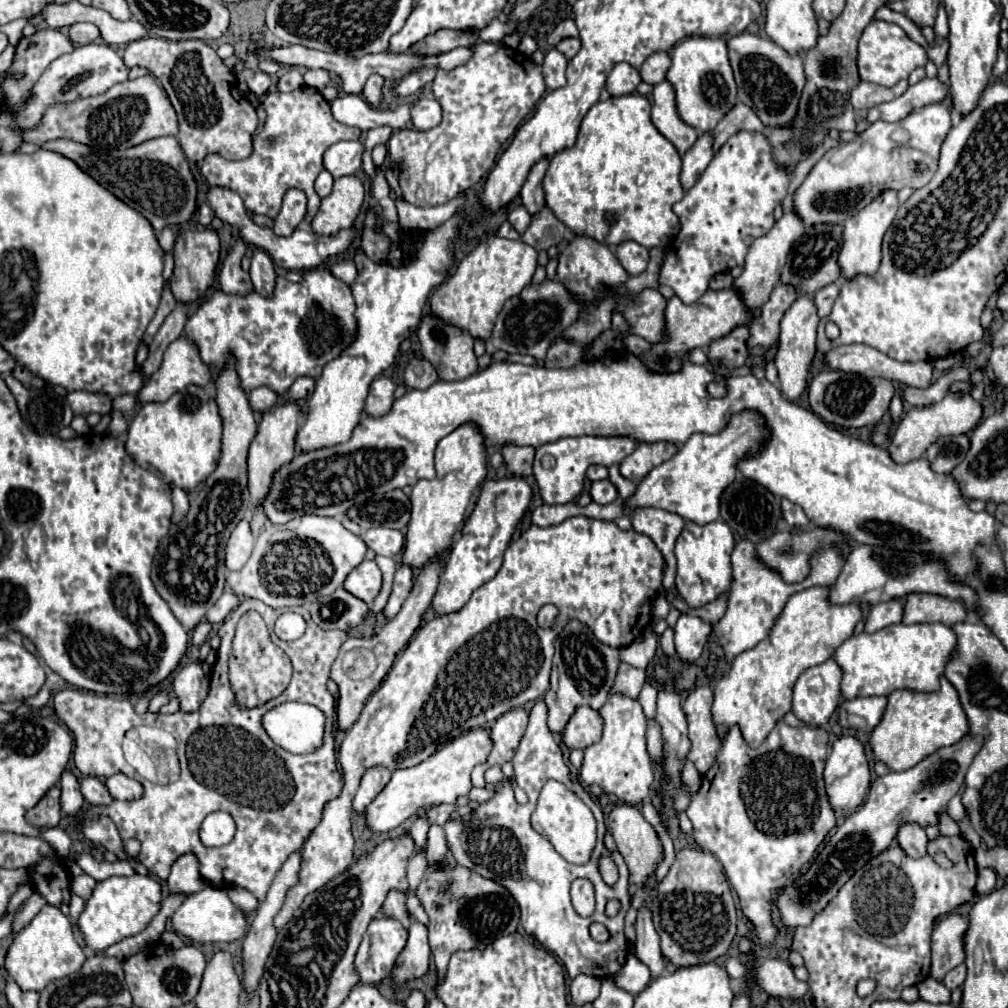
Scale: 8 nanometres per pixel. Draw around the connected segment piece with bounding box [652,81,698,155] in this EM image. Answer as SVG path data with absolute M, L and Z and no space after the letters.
M662 81L654 87L654 107L652 107L652 123L656 129L674 143L674 147L684 155L692 143L698 139L698 131L686 125L676 109L676 93L670 81Z

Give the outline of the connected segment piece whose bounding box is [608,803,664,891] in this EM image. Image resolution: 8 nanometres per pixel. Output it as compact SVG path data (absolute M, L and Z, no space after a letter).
M618 803L614 805L614 809L608 815L608 829L616 841L618 851L622 853L628 869L630 869L630 889L636 891L642 887L644 879L656 871L658 863L662 861L662 843L654 831L654 827L644 819L644 815L640 813L640 809L636 809L634 805L626 805L626 803Z

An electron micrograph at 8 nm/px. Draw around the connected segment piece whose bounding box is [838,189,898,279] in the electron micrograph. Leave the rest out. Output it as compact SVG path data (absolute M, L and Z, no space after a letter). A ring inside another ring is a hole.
M886 189L884 193L880 193L880 197L876 197L876 201L868 203L862 211L852 215L844 223L844 245L842 245L842 251L840 251L840 257L838 257L844 279L852 279L858 273L874 275L878 271L880 257L882 257L882 253L880 253L882 237L888 231L888 227L892 225L896 211L898 211L898 191Z

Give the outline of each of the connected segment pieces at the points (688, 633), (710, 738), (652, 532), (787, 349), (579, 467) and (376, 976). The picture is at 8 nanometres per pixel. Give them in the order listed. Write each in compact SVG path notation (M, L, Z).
M680 615L678 623L674 627L674 633L676 633L676 637L674 637L676 655L680 657L680 661L690 665L702 655L702 651L708 643L708 637L712 633L712 625L704 623L698 617Z
M710 685L696 687L684 701L684 713L690 731L688 735L692 741L688 761L696 765L700 775L704 775L714 765L722 747L722 739L712 721L712 711L710 711L712 701L714 701L714 691Z
M636 507L630 513L632 517L632 529L636 533L648 535L658 549L662 551L666 559L666 575L664 575L664 591L670 593L674 589L674 573L676 573L676 557L674 557L674 543L678 535L684 529L682 517L668 513L664 509L654 509L654 507Z
M800 295L790 309L786 311L784 319L782 319L782 329L780 329L780 343L778 343L778 353L776 353L776 367L778 367L778 375L780 375L780 391L786 399L794 401L802 395L802 391L806 389L806 377L808 377L808 369L810 363L814 359L816 353L816 329L818 329L818 313L816 313L816 305L812 301L812 295Z
M582 435L574 439L560 439L556 443L546 445L546 455L554 457L554 467L544 469L540 465L540 455L534 461L534 477L540 489L540 497L544 503L572 503L576 495L582 493L582 483L588 465L614 465L622 463L626 455L630 455L636 449L636 439L632 437L596 437L596 435Z
M388 917L372 919L354 961L360 983L380 985L386 981L390 977L390 969L396 963L396 957L406 945L406 939L408 929L402 923Z

